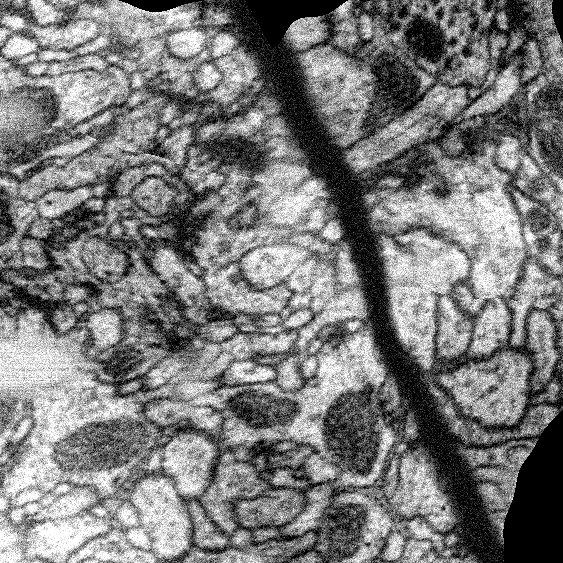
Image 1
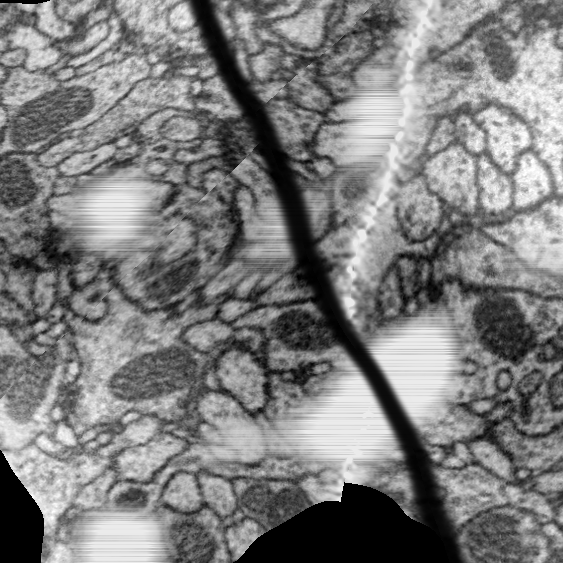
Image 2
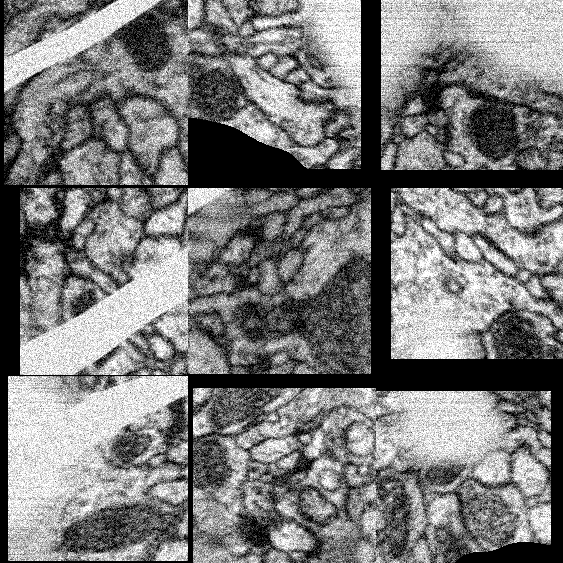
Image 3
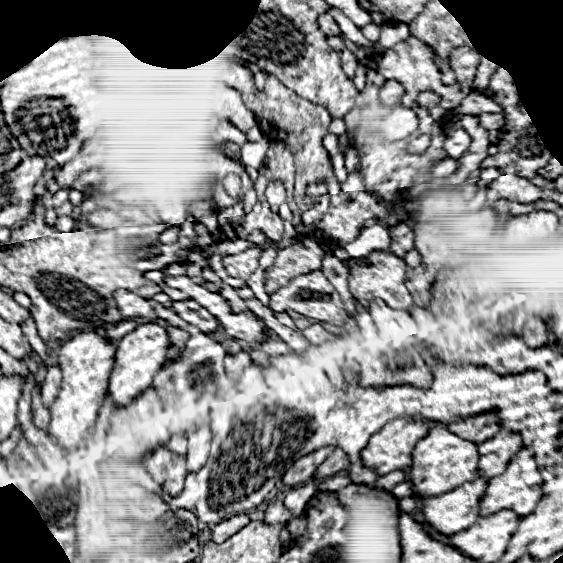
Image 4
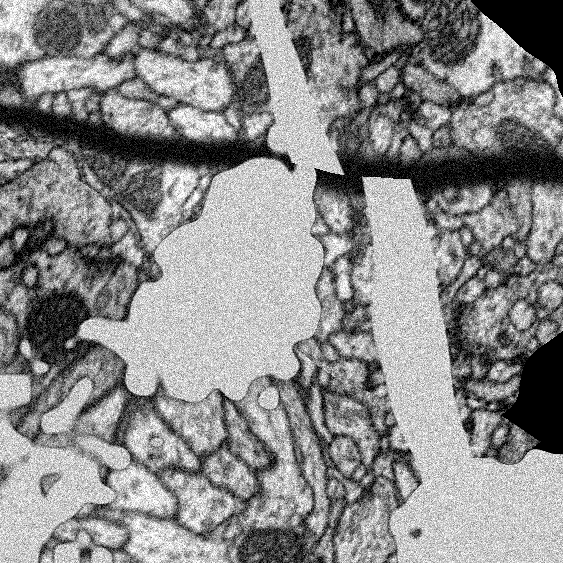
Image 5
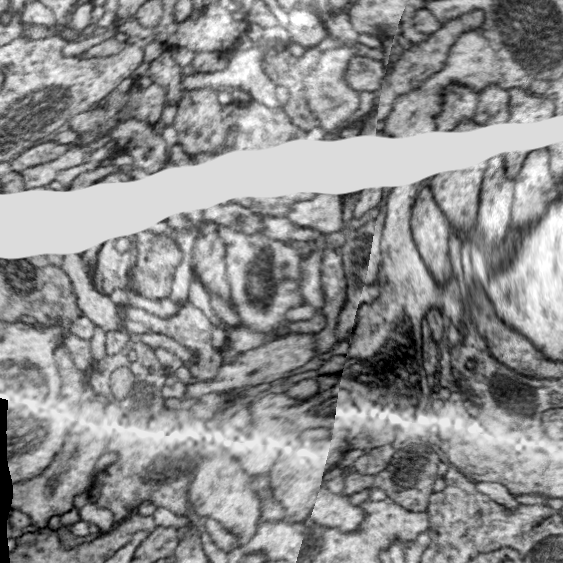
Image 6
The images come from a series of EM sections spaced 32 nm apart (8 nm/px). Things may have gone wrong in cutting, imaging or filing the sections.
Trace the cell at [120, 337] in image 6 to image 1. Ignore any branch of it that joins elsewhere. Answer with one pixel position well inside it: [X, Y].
[63, 320]

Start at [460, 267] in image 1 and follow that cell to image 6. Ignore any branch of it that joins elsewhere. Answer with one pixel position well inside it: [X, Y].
[533, 115]

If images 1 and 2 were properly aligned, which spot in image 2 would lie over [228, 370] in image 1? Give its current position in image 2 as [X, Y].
[278, 284]

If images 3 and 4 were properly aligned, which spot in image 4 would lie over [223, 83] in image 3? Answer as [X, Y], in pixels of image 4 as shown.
[65, 493]

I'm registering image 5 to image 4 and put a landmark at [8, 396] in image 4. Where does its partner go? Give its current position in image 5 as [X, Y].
[167, 3]

